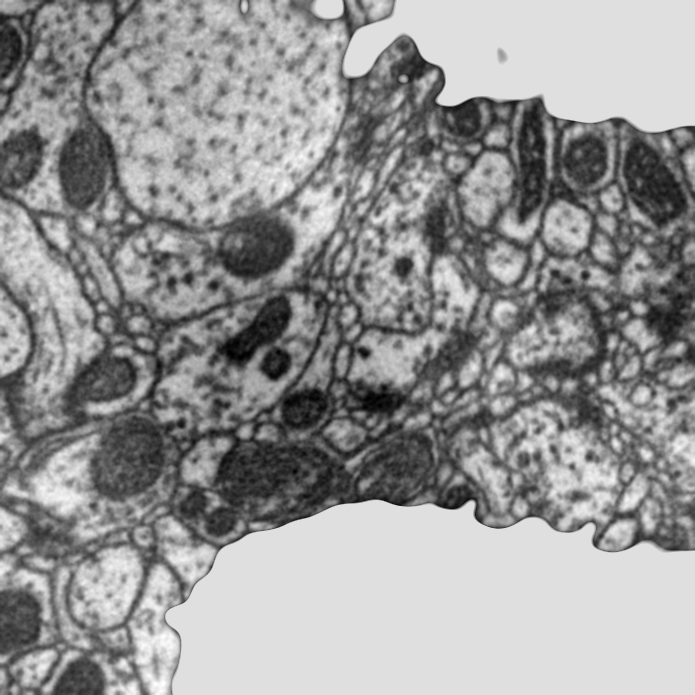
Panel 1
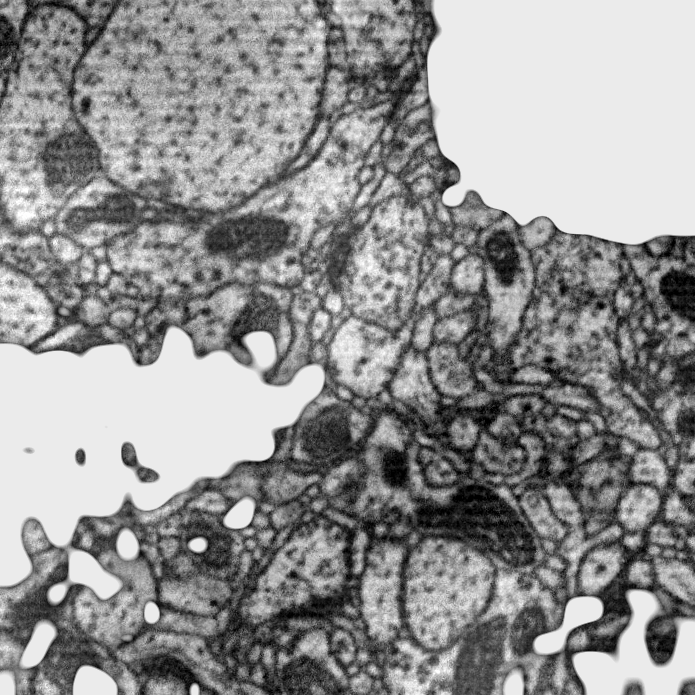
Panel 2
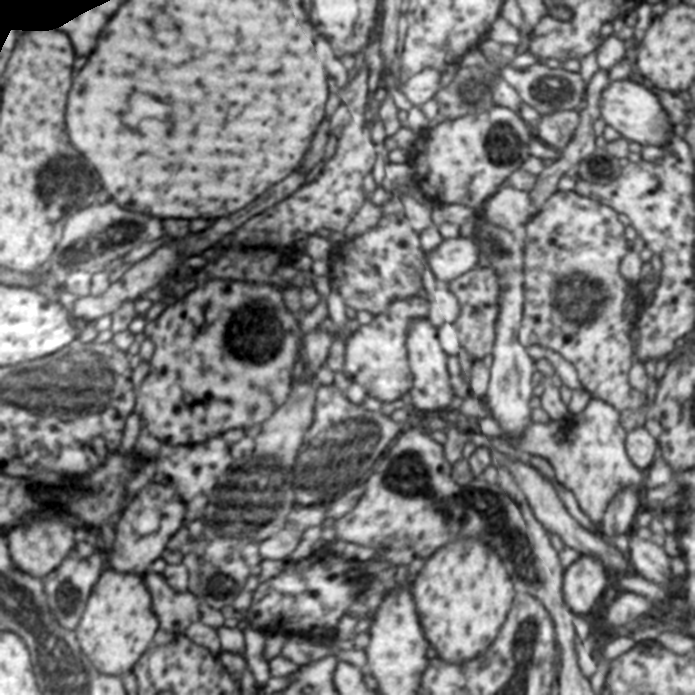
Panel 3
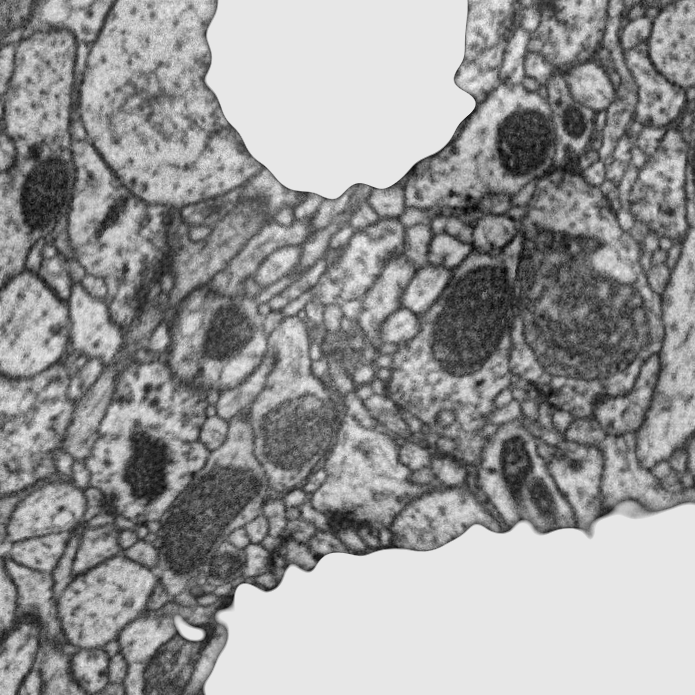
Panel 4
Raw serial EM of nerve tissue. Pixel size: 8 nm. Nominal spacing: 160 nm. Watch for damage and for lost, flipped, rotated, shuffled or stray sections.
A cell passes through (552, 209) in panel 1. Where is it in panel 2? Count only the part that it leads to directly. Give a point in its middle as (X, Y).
(534, 228)

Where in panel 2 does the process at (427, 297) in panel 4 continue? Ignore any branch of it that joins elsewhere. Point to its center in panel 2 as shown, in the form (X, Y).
(466, 277)

